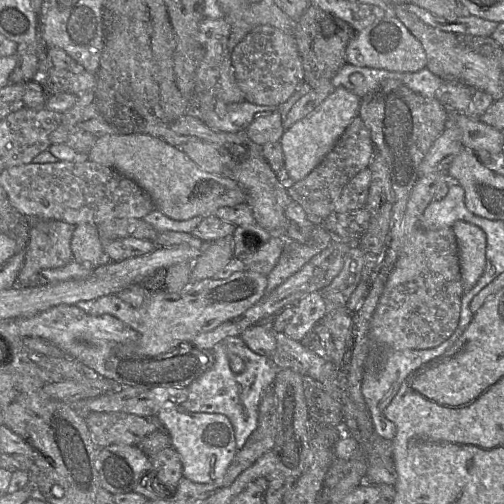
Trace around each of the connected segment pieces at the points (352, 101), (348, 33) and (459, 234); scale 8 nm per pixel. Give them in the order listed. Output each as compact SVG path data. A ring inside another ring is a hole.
M334 87L334 91L313 112L284 131L279 140L284 154L284 172L278 174L287 175L295 182L305 178L333 148L351 121L359 116L361 101L362 99L350 90L344 87Z
M310 5L295 22L294 37L304 70L304 84L308 89L330 82L346 62L346 48L356 30L331 12Z
M458 220L453 225L464 292L470 290L486 268L487 237L485 232L468 222Z

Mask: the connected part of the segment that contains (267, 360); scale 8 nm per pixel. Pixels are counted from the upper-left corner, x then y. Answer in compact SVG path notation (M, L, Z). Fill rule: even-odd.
M240 336L227 337L212 349L213 366L195 379L188 387L188 398L181 405L191 412L220 413L231 421L236 438L236 448L243 448L249 436L257 428L259 404L266 389L272 387L279 369L271 357L252 351ZM229 354L236 354L245 363L245 370L240 374L232 372Z

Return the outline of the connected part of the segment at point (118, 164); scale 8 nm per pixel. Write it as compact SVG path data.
M107 134L96 139L89 160L110 167L135 181L152 199L155 209L174 220L214 215L221 207L247 202L247 193L235 180L201 170L180 147L151 135Z

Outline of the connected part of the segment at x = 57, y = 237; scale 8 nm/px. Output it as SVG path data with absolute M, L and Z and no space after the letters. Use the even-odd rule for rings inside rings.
M59 220L48 223L48 233L30 227L25 261L18 273L16 286L30 285L41 270L60 268L73 260L71 239L75 226Z

